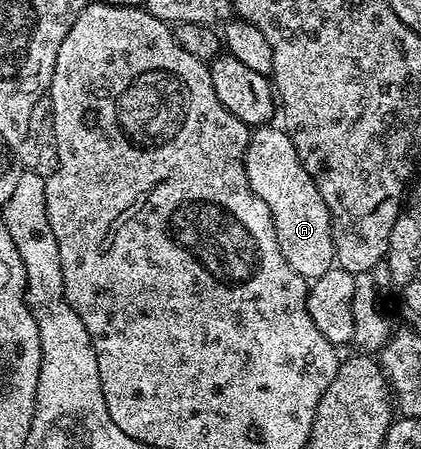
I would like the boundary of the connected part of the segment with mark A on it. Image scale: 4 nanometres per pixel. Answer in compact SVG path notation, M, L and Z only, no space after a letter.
M273 124L256 127L245 149L245 171L255 196L259 196L271 212L279 248L287 264L306 280L334 269L333 221L329 209L323 204L323 196L319 196L319 188L315 188L315 180L307 176L288 133L281 128L276 130Z

